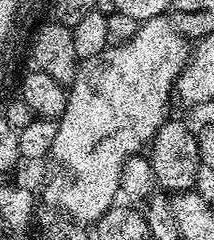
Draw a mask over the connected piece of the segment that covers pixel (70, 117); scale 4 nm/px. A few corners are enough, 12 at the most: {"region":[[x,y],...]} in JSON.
{"region":[[171,17],[79,63],[50,205],[94,224],[169,117]]}

